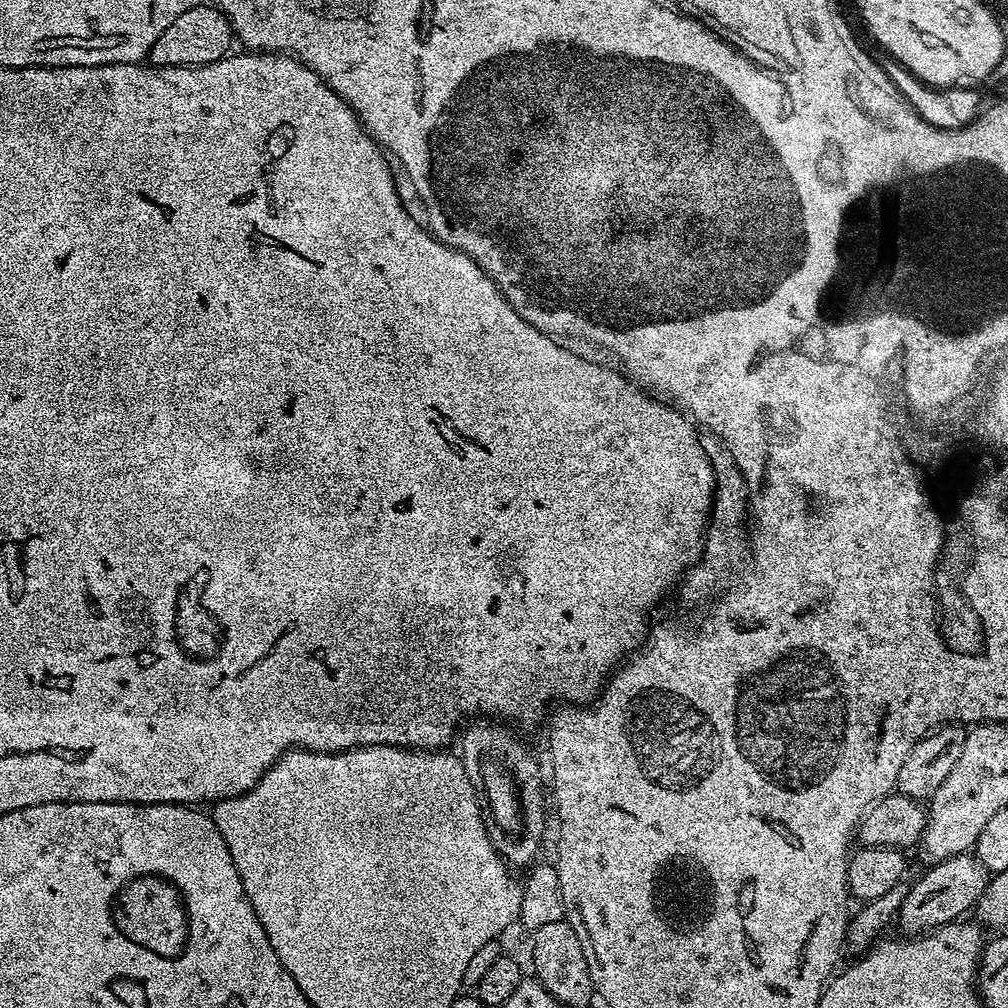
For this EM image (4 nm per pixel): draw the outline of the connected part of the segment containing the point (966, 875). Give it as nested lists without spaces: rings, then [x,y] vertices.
[[[975,855],[951,856],[945,860],[937,860],[917,878],[911,881],[906,898],[900,907],[898,925],[901,933],[923,934],[944,924],[951,924],[973,911],[980,895],[988,889],[990,873],[980,865]]]

